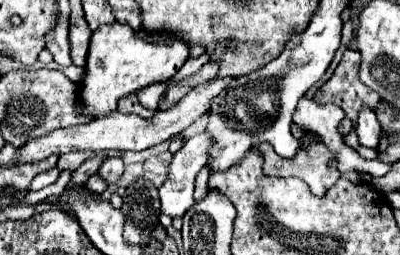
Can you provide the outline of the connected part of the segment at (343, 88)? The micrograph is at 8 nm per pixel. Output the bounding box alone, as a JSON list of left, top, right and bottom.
[312,49,380,123]

